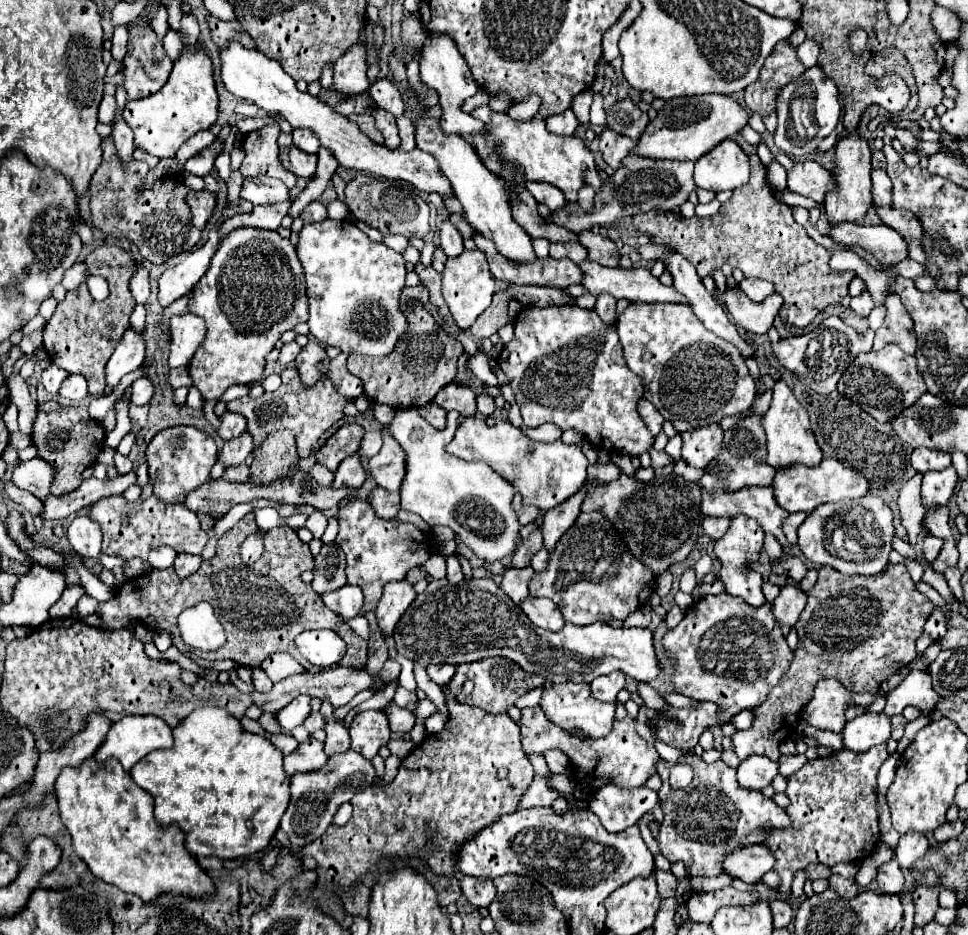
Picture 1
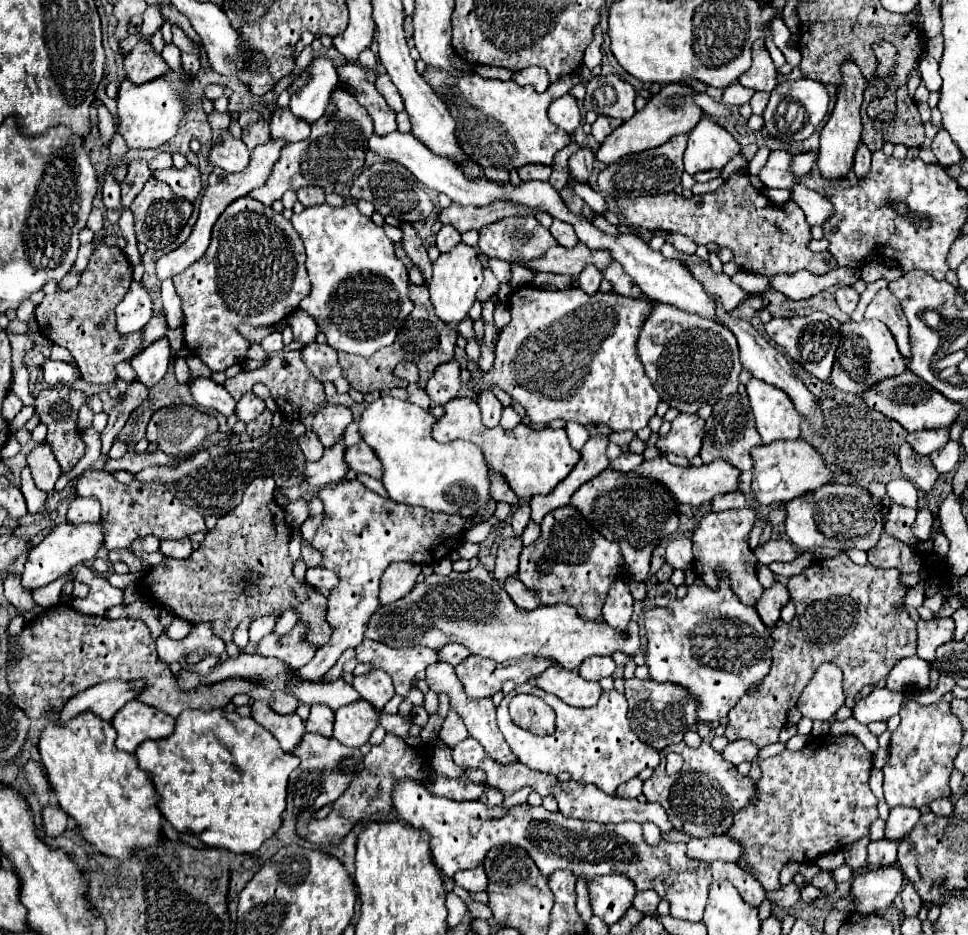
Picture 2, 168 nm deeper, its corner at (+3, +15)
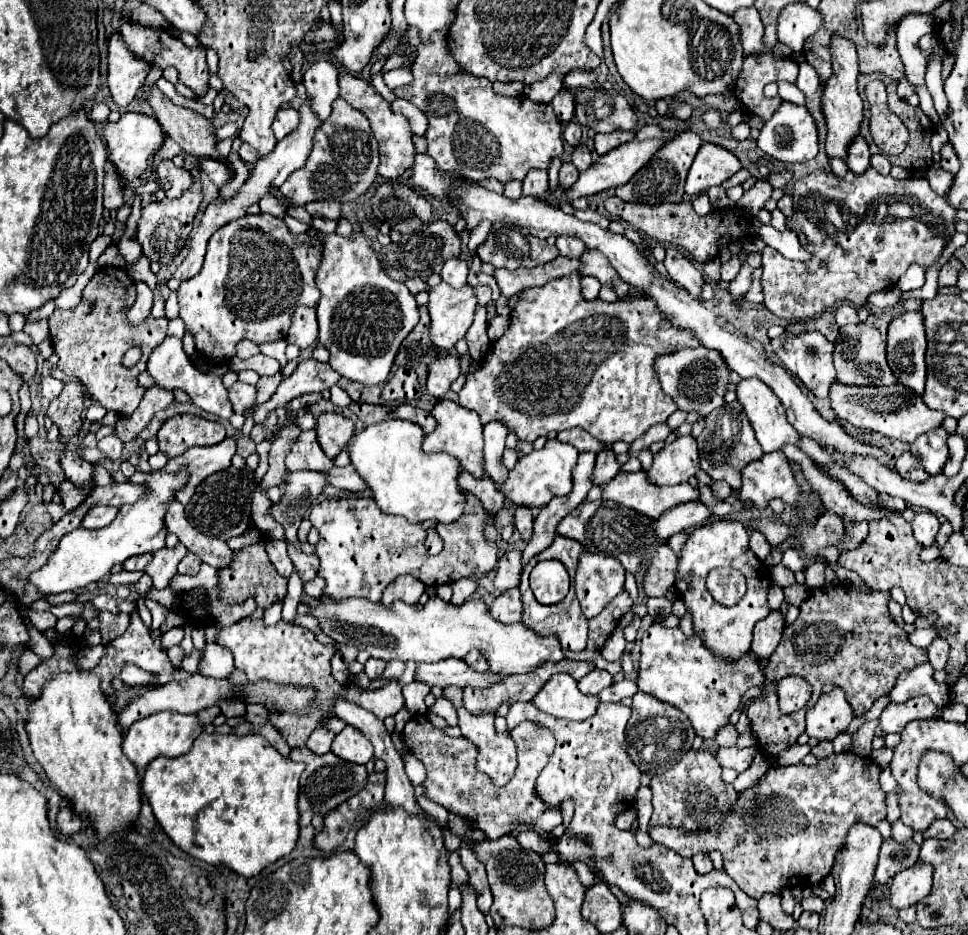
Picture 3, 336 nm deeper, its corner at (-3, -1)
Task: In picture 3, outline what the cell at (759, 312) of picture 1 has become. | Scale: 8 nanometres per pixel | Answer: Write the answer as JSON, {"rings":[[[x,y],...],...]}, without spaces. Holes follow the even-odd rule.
{"rings":[[[668,248],[666,250],[664,266],[666,266],[668,276],[676,284],[686,288],[690,292],[690,296],[700,300],[702,286],[704,286],[704,276],[702,276],[702,272],[698,268],[694,268],[694,264],[678,248]]]}

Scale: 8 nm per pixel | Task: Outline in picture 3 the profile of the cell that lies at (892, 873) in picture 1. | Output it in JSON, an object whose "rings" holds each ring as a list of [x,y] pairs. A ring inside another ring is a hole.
{"rings":[[[886,840],[882,844],[882,848],[880,848],[880,858],[878,858],[874,880],[878,884],[886,886],[896,872],[914,866],[916,860],[918,860],[918,848],[920,846],[914,840],[910,840],[906,844],[898,844],[894,840]]]}

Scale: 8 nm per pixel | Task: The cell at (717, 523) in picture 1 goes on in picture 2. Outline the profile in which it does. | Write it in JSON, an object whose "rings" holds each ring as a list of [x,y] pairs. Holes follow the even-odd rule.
{"rings":[[[776,440],[768,446],[752,448],[754,460],[754,476],[752,476],[752,492],[754,500],[746,498],[742,492],[720,494],[712,500],[712,510],[730,510],[730,508],[752,508],[752,504],[766,506],[766,504],[782,504],[792,498],[798,498],[806,492],[814,492],[816,488],[828,484],[832,472],[828,470],[822,456],[804,440]]]}

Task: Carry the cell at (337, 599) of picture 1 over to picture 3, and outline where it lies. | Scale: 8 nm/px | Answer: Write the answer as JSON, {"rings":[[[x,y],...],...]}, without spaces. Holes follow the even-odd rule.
{"rings":[[[316,576],[314,580],[310,580],[310,582],[306,582],[306,584],[304,584],[304,590],[306,590],[306,594],[310,594],[310,596],[318,598],[318,596],[322,596],[322,590],[324,590],[324,580]]]}

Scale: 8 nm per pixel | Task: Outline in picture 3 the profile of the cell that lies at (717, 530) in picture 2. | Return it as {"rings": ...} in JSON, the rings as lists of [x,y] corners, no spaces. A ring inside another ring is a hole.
{"rings":[[[716,520],[712,524],[696,528],[688,536],[688,540],[682,548],[682,558],[678,560],[674,586],[676,586],[676,592],[682,596],[682,600],[686,602],[686,608],[692,612],[694,630],[696,630],[696,634],[700,634],[704,638],[706,646],[724,660],[738,660],[738,656],[742,656],[746,650],[750,650],[754,624],[770,614],[770,606],[768,606],[768,598],[766,598],[768,588],[770,588],[768,578],[770,578],[768,566],[762,560],[758,560],[754,556],[754,552],[750,552],[750,548],[748,548],[748,528],[736,520]],[[720,566],[730,566],[730,568],[740,570],[748,582],[748,590],[746,590],[744,598],[732,608],[726,608],[726,606],[714,602],[714,598],[710,596],[710,592],[706,588],[708,572],[712,568],[720,568]]]}

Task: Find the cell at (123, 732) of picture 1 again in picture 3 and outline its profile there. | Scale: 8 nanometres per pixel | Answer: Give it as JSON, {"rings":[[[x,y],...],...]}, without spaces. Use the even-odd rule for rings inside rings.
{"rings":[[[158,712],[152,714],[148,718],[142,718],[138,722],[134,722],[128,732],[124,734],[124,742],[122,742],[122,752],[126,754],[126,758],[136,766],[136,768],[146,768],[150,760],[158,758],[158,756],[166,756],[166,758],[176,758],[182,756],[190,750],[194,738],[198,738],[198,734],[202,732],[196,716],[192,714],[178,714],[178,712]]]}

